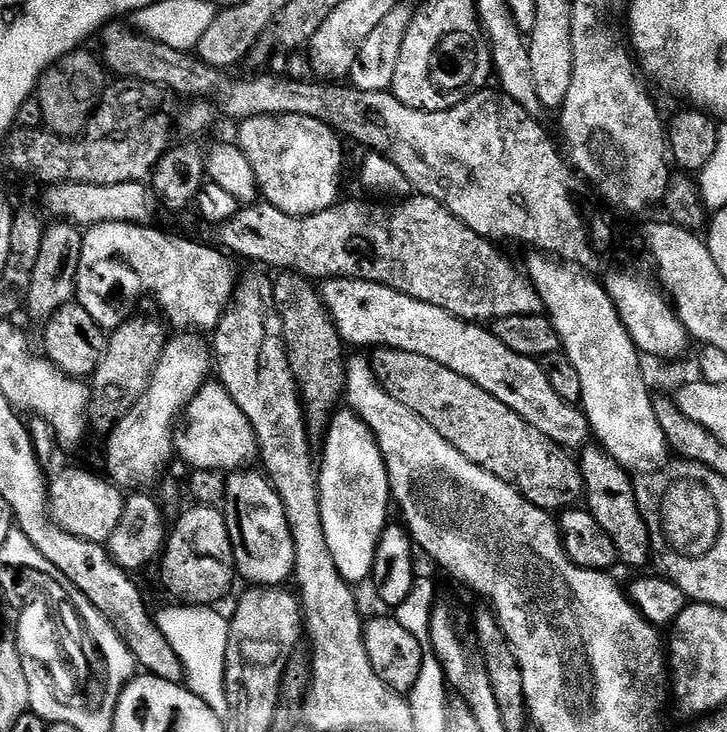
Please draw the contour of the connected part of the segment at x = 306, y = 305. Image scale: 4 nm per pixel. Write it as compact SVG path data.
M284 272L279 276L281 277L277 280L274 290L272 288L272 302L275 307L283 310L284 319L288 324L291 366L304 386L306 398L312 404L307 415L311 419L323 421L335 407L339 396L341 399L346 386L346 370L344 357L342 358L344 344L319 293L314 288L311 289L308 286L310 284L297 273Z

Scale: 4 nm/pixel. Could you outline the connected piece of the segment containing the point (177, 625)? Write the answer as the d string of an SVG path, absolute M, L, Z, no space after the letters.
M169 605L159 611L155 611L153 623L156 625L156 628L162 631L162 634L168 639L172 649L176 652L183 665L185 679L190 682L196 678L223 679L225 674L225 656L228 653L229 646L229 626L231 621L216 611L218 609L213 605Z

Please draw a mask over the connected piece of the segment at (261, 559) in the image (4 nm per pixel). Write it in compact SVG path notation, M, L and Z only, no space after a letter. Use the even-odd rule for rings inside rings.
M252 470L233 471L224 482L222 511L228 522L232 553L236 555L236 575L241 581L249 580L252 586L284 586L293 579L295 570L295 546L284 501L267 475L248 471Z

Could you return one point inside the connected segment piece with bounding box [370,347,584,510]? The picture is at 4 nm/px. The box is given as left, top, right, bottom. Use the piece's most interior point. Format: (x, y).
(489, 433)

